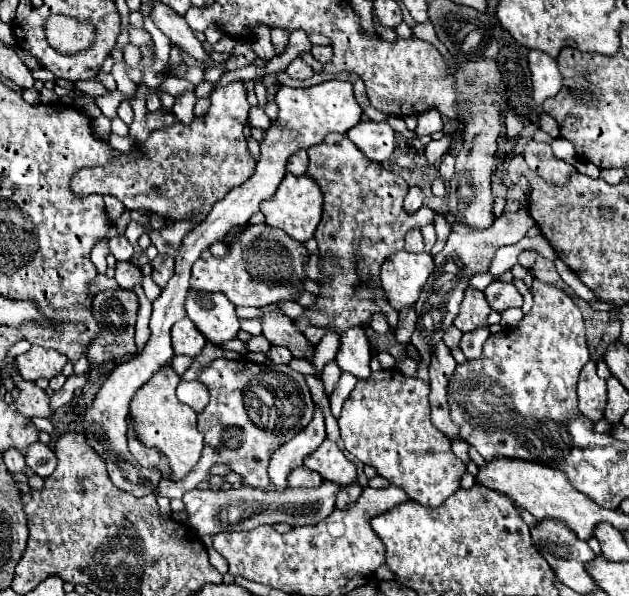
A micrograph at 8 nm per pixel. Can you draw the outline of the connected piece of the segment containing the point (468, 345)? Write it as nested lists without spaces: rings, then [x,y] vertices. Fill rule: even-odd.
[[[489,327],[475,329],[471,333],[463,333],[459,347],[467,359],[477,359],[477,357],[481,357],[481,349],[483,349],[483,343],[487,341],[487,337],[489,337]]]

